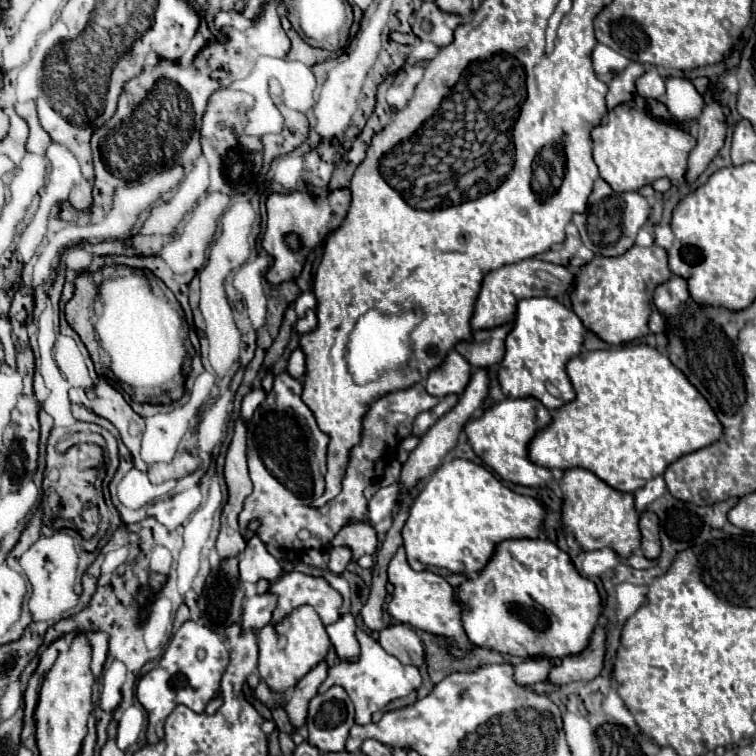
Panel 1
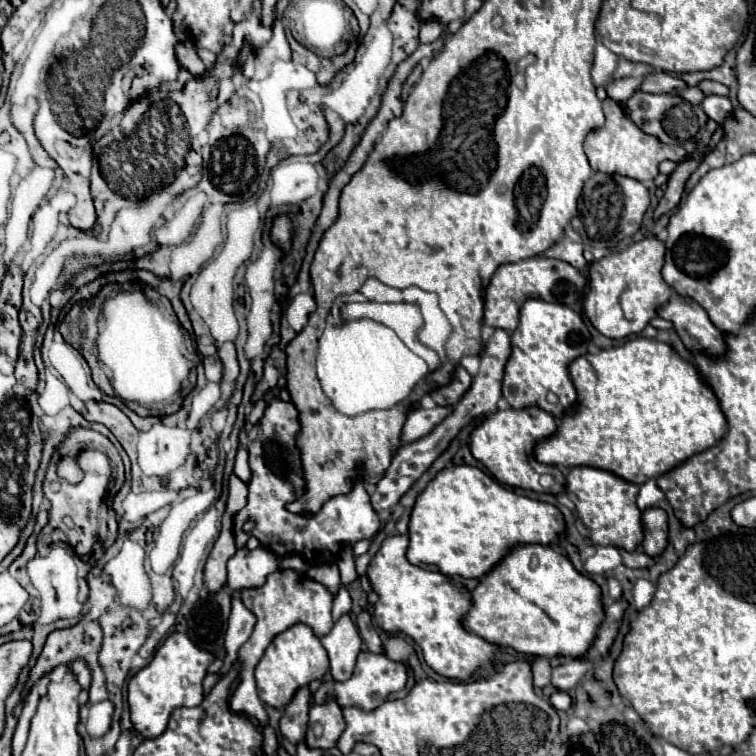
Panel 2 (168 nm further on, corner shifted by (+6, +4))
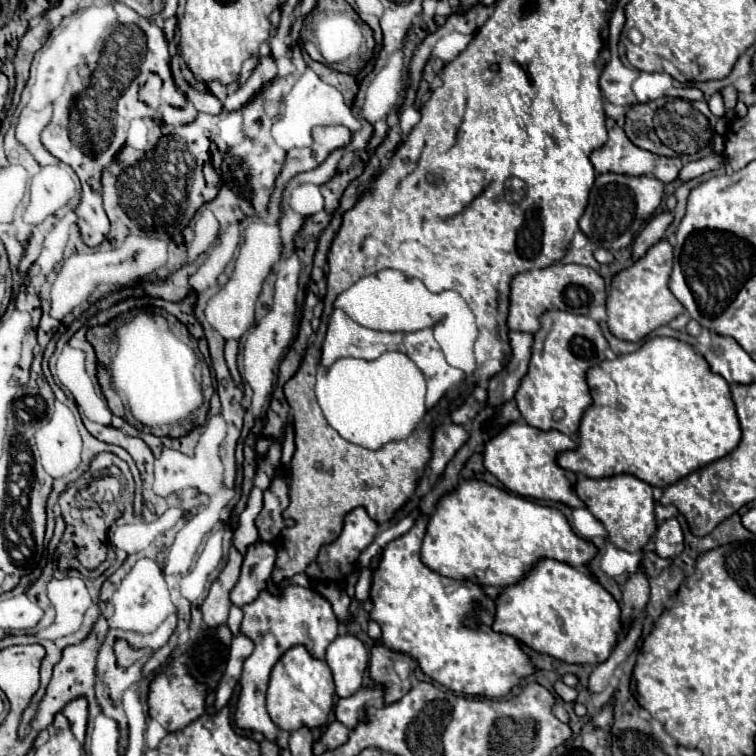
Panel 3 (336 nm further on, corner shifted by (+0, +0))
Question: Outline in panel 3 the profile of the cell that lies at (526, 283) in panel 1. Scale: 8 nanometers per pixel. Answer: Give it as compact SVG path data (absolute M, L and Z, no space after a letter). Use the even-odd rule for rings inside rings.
M554 263L544 269L532 269L518 273L510 283L510 311L508 311L508 329L536 333L540 329L540 313L546 309L560 309L576 315L586 315L596 305L604 305L606 285L604 279L590 267L584 265L562 265Z

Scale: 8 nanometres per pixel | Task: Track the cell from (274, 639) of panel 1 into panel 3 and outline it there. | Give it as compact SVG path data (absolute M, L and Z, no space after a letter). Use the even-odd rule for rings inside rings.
M304 645L290 647L274 665L266 691L266 707L270 719L286 731L294 731L302 725L318 727L328 721L334 703L334 677L324 659L312 657Z

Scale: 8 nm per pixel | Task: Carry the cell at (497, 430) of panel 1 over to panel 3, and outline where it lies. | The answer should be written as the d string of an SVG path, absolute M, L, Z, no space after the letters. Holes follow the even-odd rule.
M524 421L510 423L496 437L492 437L484 447L484 467L512 493L522 497L532 497L540 501L560 501L568 507L584 507L578 499L574 485L576 475L558 467L556 455L568 449L574 449L576 443L568 435L560 431L542 431Z

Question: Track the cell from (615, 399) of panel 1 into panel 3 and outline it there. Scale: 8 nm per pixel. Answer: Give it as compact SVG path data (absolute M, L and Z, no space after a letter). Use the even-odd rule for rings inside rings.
M670 337L648 339L638 351L602 361L586 373L592 405L586 409L580 429L578 447L558 455L562 469L584 473L586 477L612 477L630 473L652 487L668 487L688 473L722 459L740 443L742 431L734 411L728 383L710 371L704 357L688 343Z

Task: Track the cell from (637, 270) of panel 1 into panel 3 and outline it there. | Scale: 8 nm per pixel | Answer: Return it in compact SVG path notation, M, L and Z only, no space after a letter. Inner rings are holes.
M662 239L652 245L644 257L636 259L630 267L612 277L606 297L608 329L622 341L640 341L660 325L668 325L676 315L684 311L682 303L670 293L668 279L672 273L672 245Z

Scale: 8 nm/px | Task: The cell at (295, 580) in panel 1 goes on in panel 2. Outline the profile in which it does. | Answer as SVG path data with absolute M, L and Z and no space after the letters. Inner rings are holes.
M280 569L280 571L272 573L262 587L244 589L240 593L240 599L244 603L244 607L256 615L256 625L254 625L254 633L240 647L240 653L238 653L238 663L240 663L238 679L240 679L240 685L238 685L238 689L234 691L234 695L230 699L230 709L234 713L244 713L248 717L256 717L260 721L260 725L266 727L268 725L268 715L266 715L266 709L264 709L262 701L258 699L256 681L254 681L254 669L256 669L260 657L264 655L266 647L270 645L270 641L278 633L286 631L288 627L292 627L296 623L304 623L314 631L316 637L324 637L328 633L328 629L332 629L332 625L334 625L334 621L330 617L334 597L324 585L310 579L308 575L296 573L292 569Z

